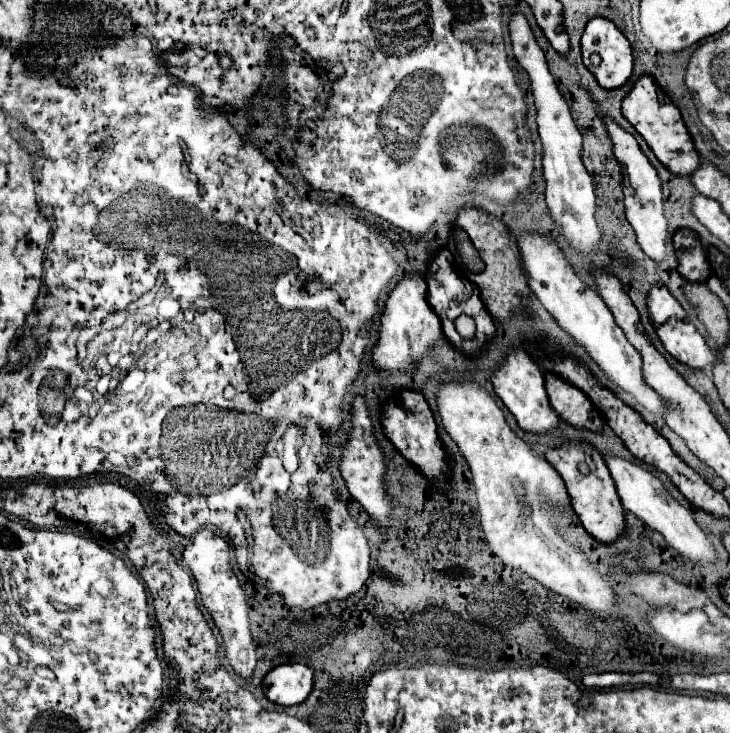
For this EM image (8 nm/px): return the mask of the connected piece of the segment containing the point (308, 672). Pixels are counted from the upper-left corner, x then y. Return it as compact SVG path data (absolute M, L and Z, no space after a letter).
M277 666L263 678L263 694L279 706L301 704L313 688L313 670L307 666Z

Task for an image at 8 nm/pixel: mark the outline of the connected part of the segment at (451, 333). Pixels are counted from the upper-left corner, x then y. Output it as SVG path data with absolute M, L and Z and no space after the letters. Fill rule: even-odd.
M439 250L435 254L435 258L431 260L429 268L427 268L427 274L425 274L425 280L427 280L427 286L429 286L429 304L433 306L433 310L437 312L437 316L441 318L441 324L443 324L443 332L445 336L457 346L457 348L463 348L467 354L471 356L477 356L481 346L495 336L495 326L493 326L493 318L491 314L487 312L483 300L481 300L481 294L479 294L479 288L475 288L475 284L471 284L467 278L461 278L453 264L451 264L451 254L449 252L443 252ZM459 306L461 306L461 312L471 316L475 322L477 322L477 334L473 336L473 340L461 340L461 336L457 334L455 330L455 318L459 316Z

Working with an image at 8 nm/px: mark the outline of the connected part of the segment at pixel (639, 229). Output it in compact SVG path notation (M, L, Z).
M603 118L603 124L607 128L607 134L613 142L613 154L619 160L621 168L623 168L623 196L625 196L625 216L629 220L629 224L633 226L635 234L637 234L637 242L641 244L643 252L647 256L651 256L655 262L661 262L665 258L665 236L667 236L667 220L663 216L663 194L661 194L661 180L655 172L655 168L651 166L649 158L641 152L637 140L633 138L633 134L625 132L615 120L611 118Z

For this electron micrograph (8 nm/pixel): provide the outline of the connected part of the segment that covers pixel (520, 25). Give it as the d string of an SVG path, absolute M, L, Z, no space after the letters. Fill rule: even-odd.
M515 10L509 16L509 36L513 44L513 54L519 66L529 74L531 82L531 94L535 98L535 108L537 108L537 126L539 126L539 138L543 144L543 172L545 172L545 200L551 210L553 220L557 220L563 228L563 234L571 242L573 248L581 252L589 252L597 246L599 242L599 230L595 222L595 190L593 190L593 180L589 172L585 170L581 162L581 132L577 130L569 106L561 92L557 90L557 84L547 68L545 54L535 42L535 36L531 32L531 26L527 18Z

